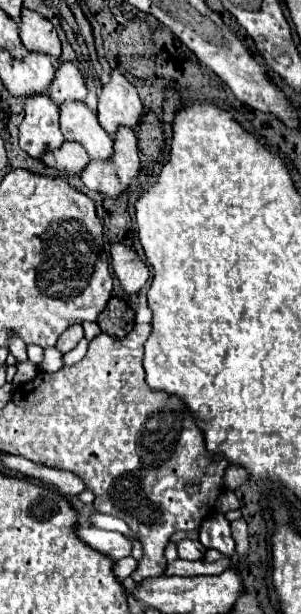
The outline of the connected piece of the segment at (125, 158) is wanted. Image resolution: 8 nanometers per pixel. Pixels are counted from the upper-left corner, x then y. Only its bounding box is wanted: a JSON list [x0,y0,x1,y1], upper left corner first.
[81,129,139,199]

